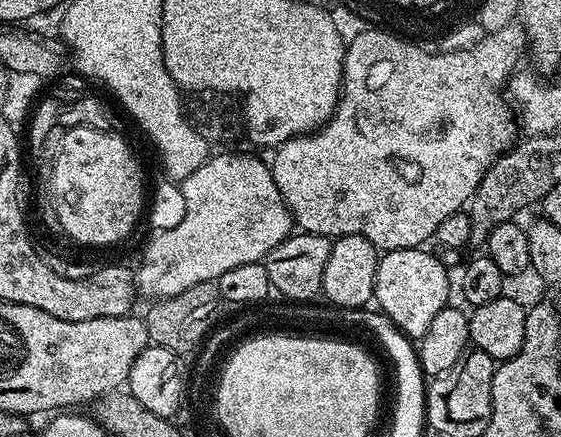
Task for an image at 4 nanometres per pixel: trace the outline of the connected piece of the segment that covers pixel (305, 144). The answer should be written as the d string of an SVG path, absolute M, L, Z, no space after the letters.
M361 31L352 40L348 40L345 48L345 64L341 74L341 96L337 98L337 107L331 118L316 128L312 133L297 135L280 144L272 152L272 173L275 185L292 215L294 224L306 235L324 235L336 237L338 235L358 235L367 237L367 241L374 243L382 252L398 251L408 247L421 247L428 239L432 240L437 234L439 224L451 213L462 210L473 198L475 189L483 181L483 177L493 166L498 155L514 146L519 135L519 123L515 112L507 102L503 92L506 90L510 75L518 70L524 47L521 45L521 35L513 35L513 31L505 31L505 35L493 35L476 43L474 47L460 49L441 49L441 59L429 59L429 55L421 55L421 45L413 51L416 42L400 39L389 31Z

